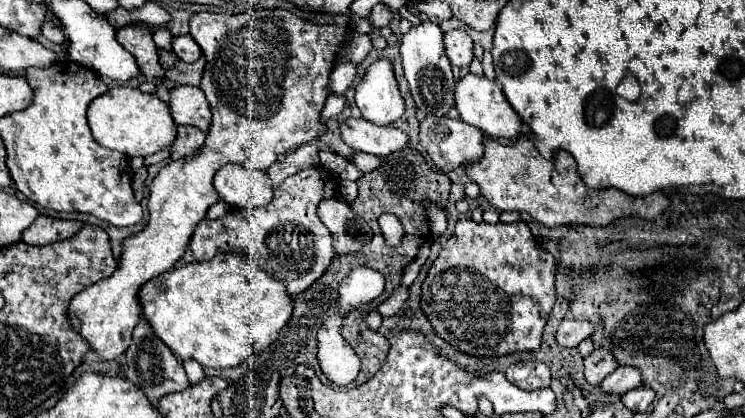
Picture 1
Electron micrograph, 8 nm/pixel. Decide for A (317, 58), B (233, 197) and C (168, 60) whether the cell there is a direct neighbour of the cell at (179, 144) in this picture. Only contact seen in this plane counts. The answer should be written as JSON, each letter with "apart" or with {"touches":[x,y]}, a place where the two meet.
{"A":{"touches":[191,154]},"B":"apart","C":"apart"}

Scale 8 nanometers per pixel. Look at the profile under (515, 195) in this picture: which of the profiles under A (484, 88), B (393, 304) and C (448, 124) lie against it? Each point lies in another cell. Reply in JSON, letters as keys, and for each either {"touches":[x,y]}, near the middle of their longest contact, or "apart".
{"A":{"touches":[491,136]},"B":"apart","C":{"touches":[483,152]}}

